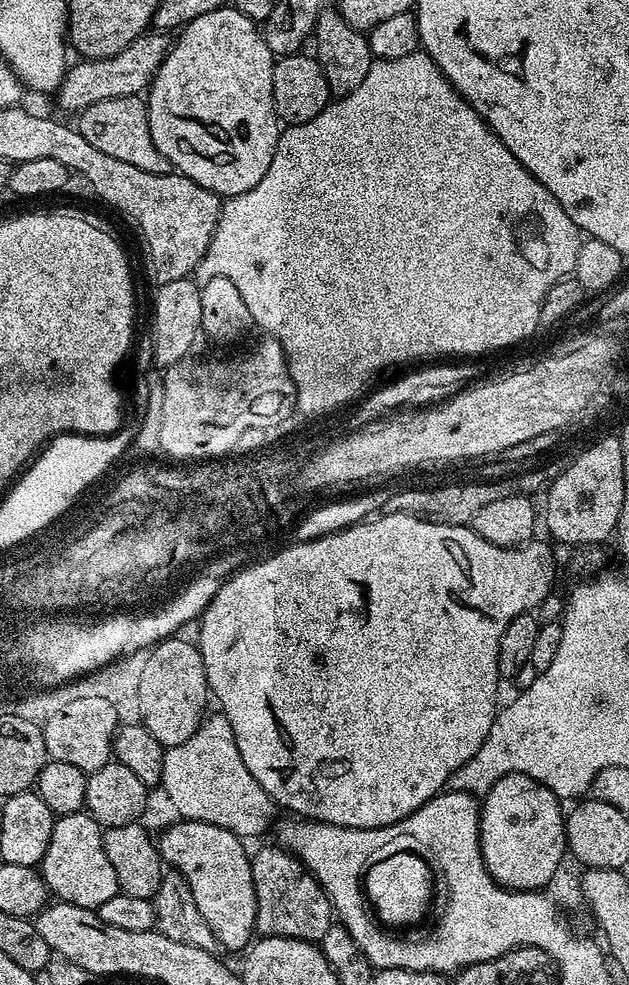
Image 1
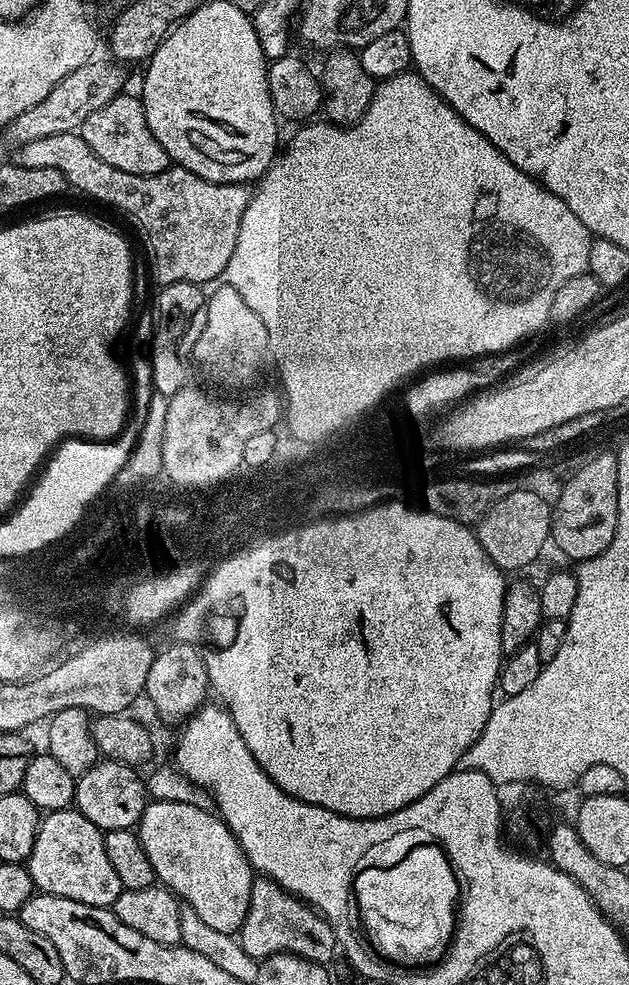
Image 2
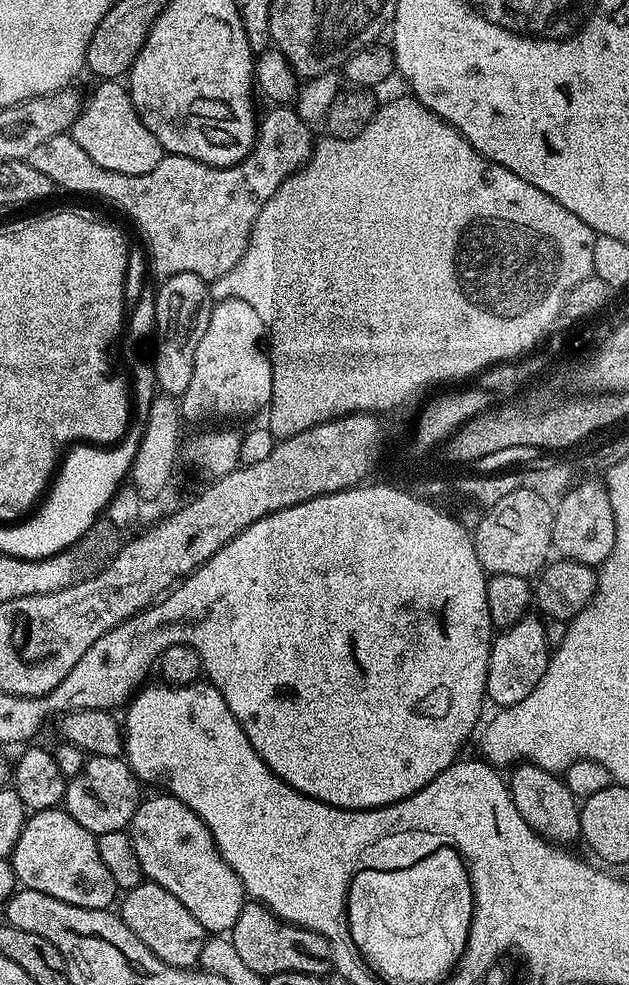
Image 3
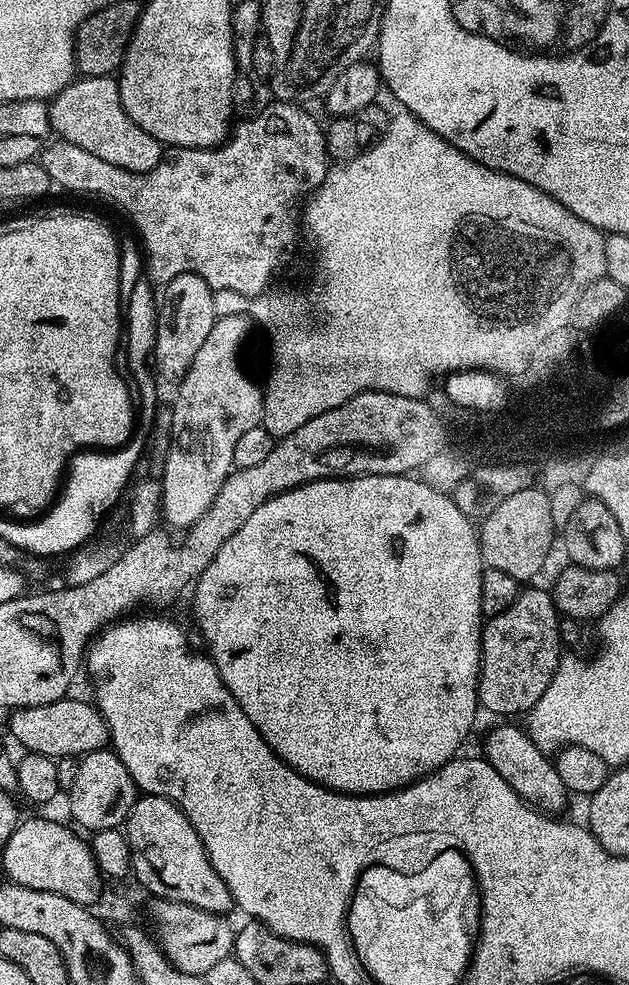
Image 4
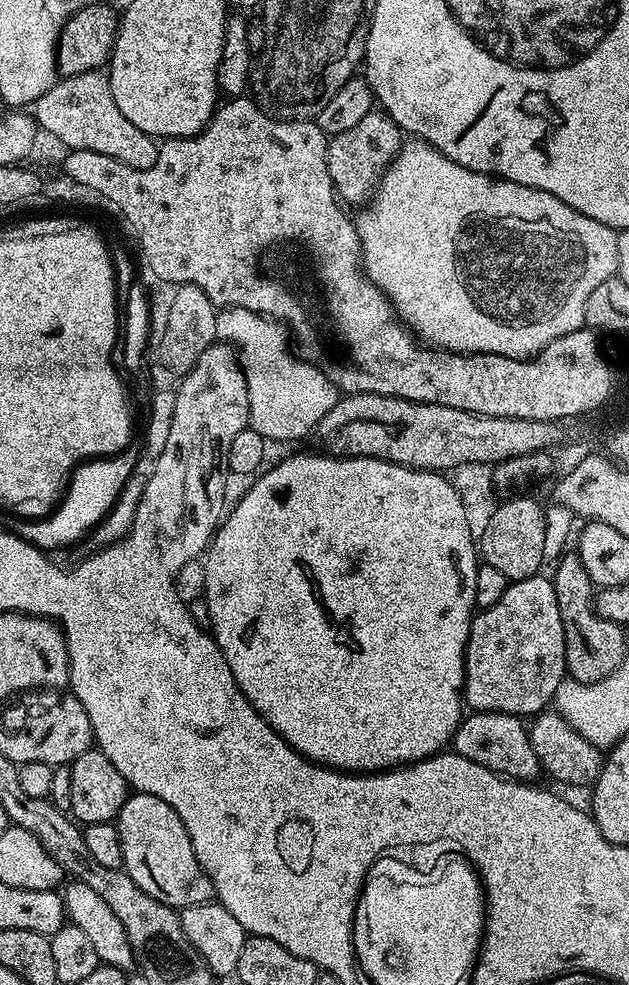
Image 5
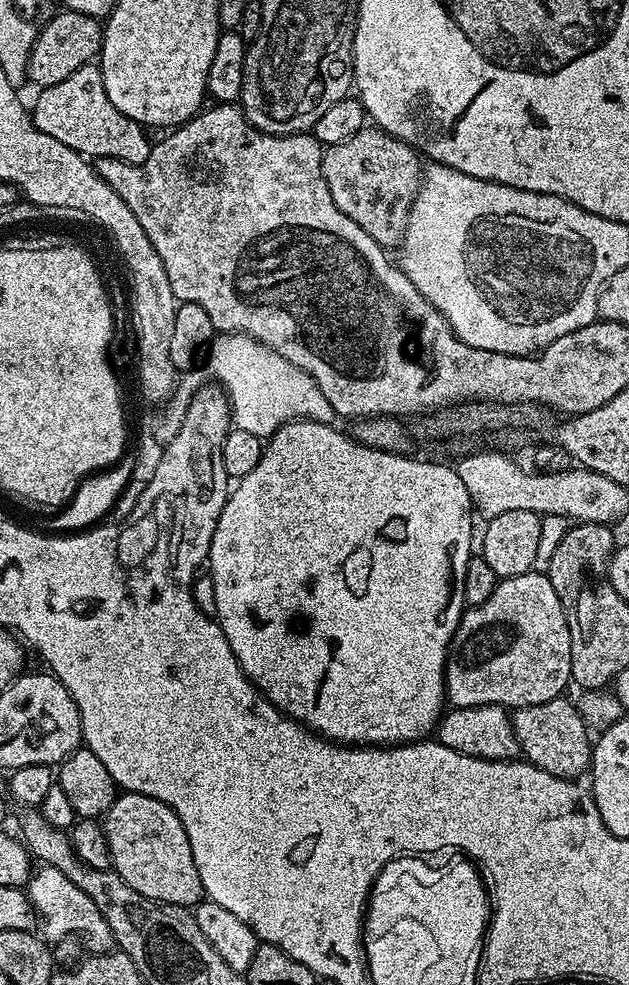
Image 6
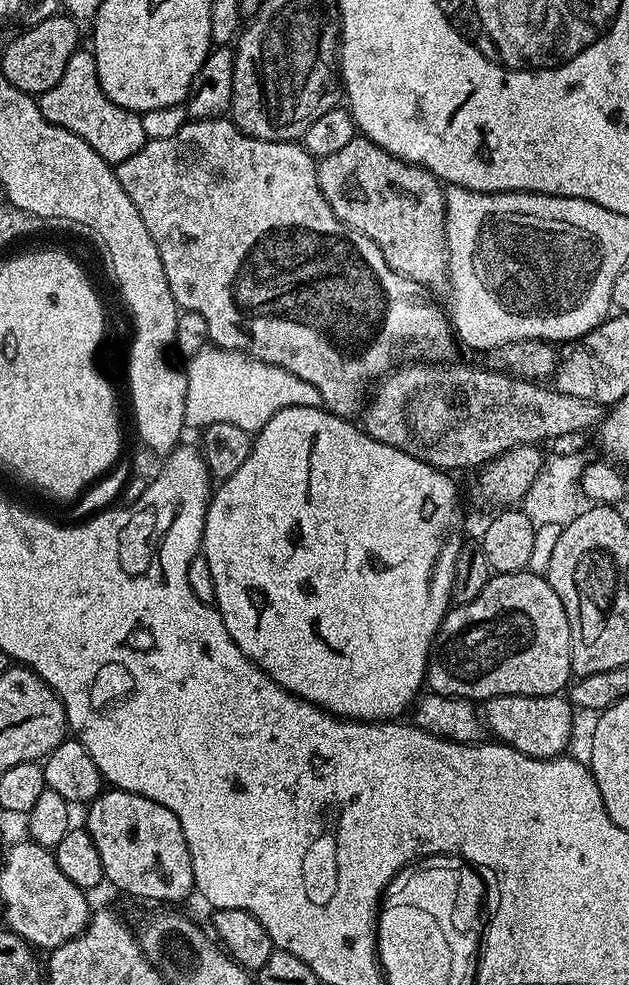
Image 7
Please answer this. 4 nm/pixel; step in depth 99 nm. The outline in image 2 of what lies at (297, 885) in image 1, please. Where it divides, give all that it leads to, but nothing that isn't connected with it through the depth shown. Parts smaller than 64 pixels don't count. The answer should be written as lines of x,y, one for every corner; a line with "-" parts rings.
256,878
250,890
250,910
246,910
246,918
238,933
242,950
255,960
265,960
274,954
294,954
298,958
306,958
315,964
331,965
331,960
338,956
336,935
324,917
311,908
309,904
290,894
273,880

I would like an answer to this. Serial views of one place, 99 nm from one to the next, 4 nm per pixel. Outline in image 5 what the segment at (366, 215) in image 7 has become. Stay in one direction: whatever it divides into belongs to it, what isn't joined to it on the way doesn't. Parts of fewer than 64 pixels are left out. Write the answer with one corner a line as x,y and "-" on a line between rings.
374,110
366,114
350,130
331,137
328,141
328,169
337,197
345,205
362,206
372,198
376,185
392,159
400,153
402,133
383,110

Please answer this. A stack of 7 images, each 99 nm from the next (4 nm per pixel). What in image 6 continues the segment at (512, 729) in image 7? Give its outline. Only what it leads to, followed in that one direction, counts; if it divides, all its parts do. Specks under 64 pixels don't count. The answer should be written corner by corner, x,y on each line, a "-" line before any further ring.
559,696
550,702
542,702
538,706
526,706
517,708
511,713
514,734
520,743
520,751
523,759
529,764
538,766
546,770
546,774
554,774
563,780
576,780
580,775
587,773
592,767
592,745
593,741
588,740
589,725
585,724
584,717
581,716
579,707
572,704
568,698

